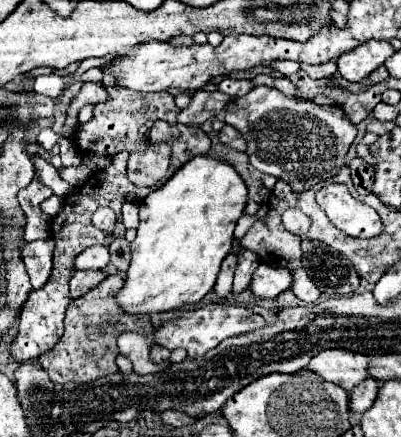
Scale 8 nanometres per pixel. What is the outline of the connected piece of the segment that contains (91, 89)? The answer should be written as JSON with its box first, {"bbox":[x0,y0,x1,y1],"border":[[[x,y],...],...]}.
{"bbox":[67,82,107,130],"border":[[[83,82],[79,94],[75,98],[71,98],[71,106],[67,108],[67,130],[71,130],[73,124],[79,124],[77,116],[83,106],[105,102],[105,100],[107,100],[107,92],[103,90],[103,86],[99,86],[95,82]]]}

